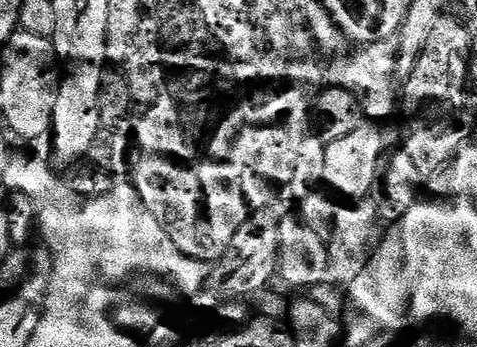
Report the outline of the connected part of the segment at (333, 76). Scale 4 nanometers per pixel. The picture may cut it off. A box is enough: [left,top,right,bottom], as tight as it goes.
[325,37,398,122]

